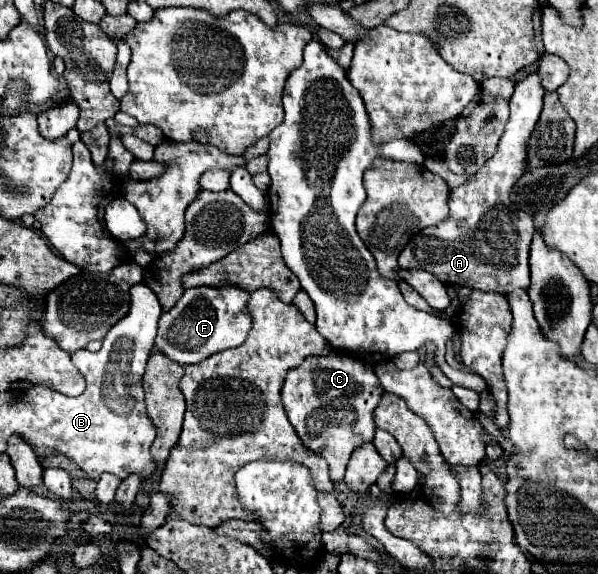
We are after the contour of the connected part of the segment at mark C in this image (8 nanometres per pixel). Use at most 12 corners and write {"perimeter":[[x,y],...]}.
{"perimeter":[[307,357],[285,413],[333,483],[373,441],[383,387],[361,359]]}

